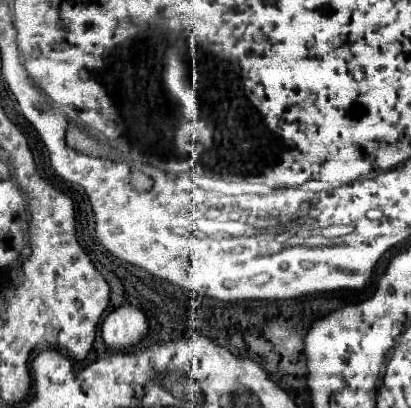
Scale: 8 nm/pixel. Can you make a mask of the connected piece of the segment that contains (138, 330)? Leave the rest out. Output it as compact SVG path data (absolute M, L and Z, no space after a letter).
M121 304L103 320L101 334L109 348L127 350L147 334L147 318L139 308Z

